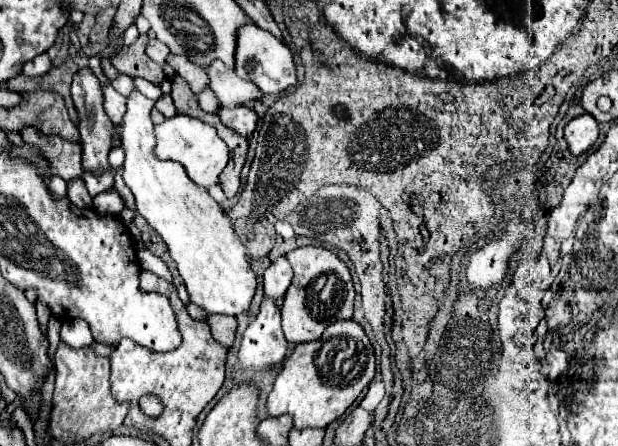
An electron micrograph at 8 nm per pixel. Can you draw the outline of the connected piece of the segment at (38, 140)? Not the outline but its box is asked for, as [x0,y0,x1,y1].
[21,129,83,181]

